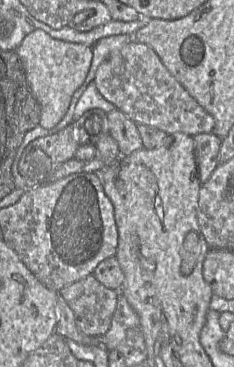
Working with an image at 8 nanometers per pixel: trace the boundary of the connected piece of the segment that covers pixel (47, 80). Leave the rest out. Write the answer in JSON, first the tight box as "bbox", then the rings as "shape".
{"bbox":[16,29,93,129],"shape":[[[38,29],[30,32],[16,50],[30,90],[41,108],[39,124],[52,129],[65,116],[74,92],[87,77],[93,58],[92,46],[57,40]]]}

